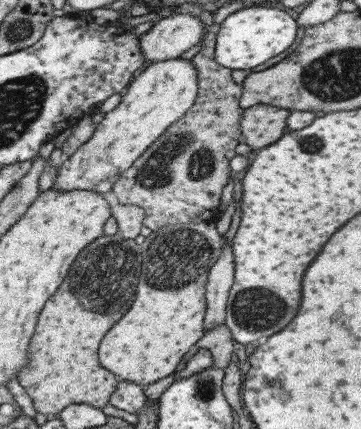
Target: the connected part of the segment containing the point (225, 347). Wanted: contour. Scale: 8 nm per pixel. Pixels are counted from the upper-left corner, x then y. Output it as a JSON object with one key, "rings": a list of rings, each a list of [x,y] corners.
{"rings":[[[224,322],[205,333],[195,345],[198,349],[208,349],[211,352],[213,367],[224,369],[232,362],[233,340],[230,328]]]}

